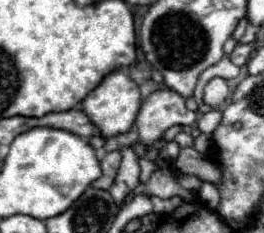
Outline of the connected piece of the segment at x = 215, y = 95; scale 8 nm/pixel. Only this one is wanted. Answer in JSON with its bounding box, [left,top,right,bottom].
[203,78,229,108]

